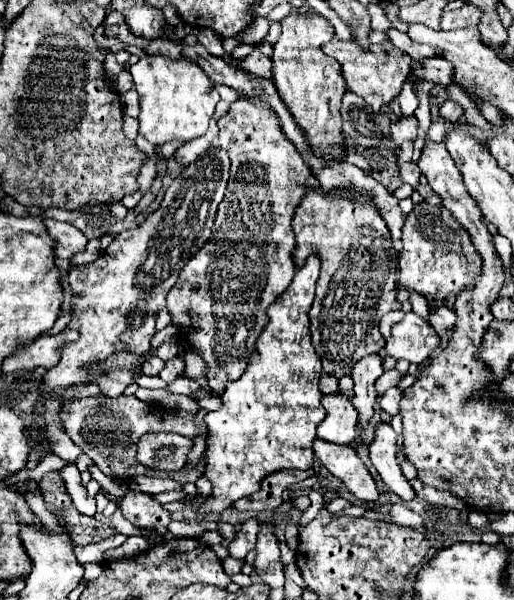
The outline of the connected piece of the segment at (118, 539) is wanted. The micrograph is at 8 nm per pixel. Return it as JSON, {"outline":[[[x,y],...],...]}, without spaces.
{"outline":[[[116,533],[114,537],[108,537],[108,539],[100,541],[100,543],[96,543],[96,545],[76,547],[76,549],[74,549],[74,555],[76,555],[76,559],[80,561],[80,565],[86,565],[86,563],[98,563],[98,565],[100,565],[100,563],[104,563],[104,551],[110,549],[110,547],[122,545],[126,539],[128,539],[128,537]]]}

